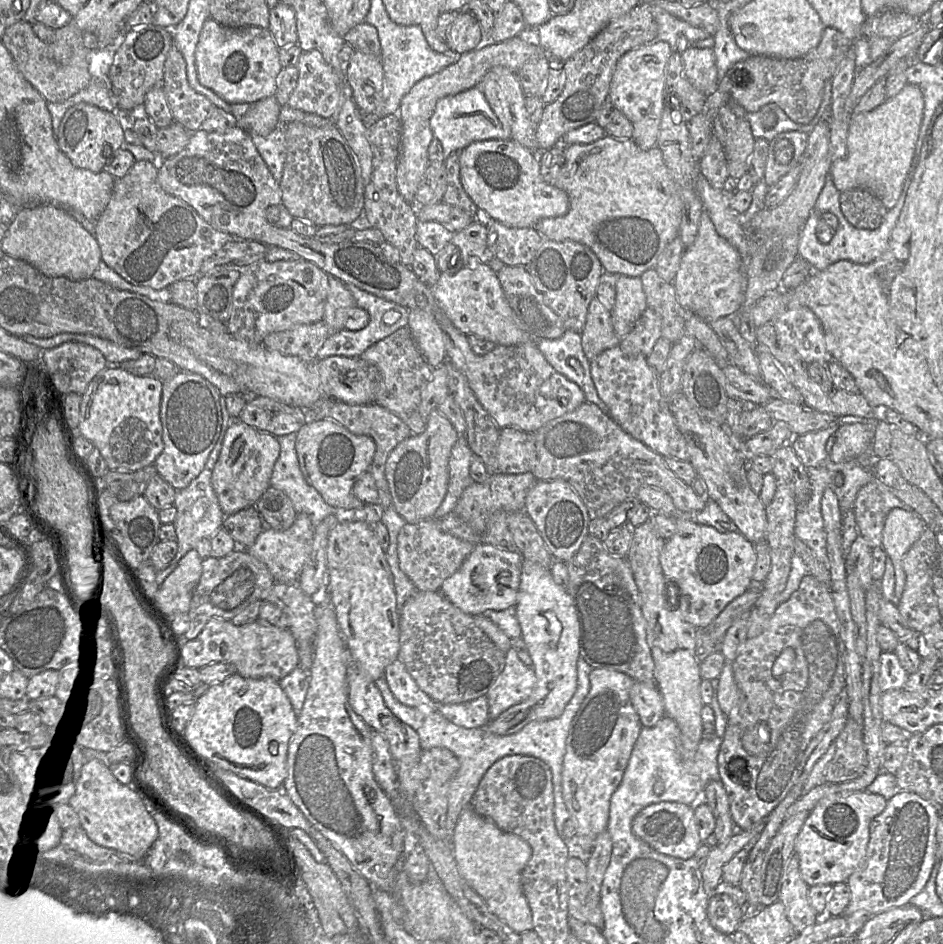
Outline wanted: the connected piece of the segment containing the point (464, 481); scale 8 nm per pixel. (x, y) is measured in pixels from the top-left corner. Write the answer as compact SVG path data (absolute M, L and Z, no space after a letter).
M460 436L451 450L447 493L434 515L435 519L453 513L462 492L473 483L469 473L473 457L466 437Z

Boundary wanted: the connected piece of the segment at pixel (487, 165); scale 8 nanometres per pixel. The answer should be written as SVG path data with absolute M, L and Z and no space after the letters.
M511 138L473 142L460 151L459 160L462 186L485 219L529 228L543 218L564 216L569 210L568 194L543 180L538 154Z

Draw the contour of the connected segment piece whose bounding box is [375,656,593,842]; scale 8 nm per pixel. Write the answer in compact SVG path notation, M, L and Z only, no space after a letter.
M580 656L577 661L577 689L563 713L558 718L529 722L518 732L504 736L492 734L485 727L465 728L457 726L443 717L437 710L421 710L406 706L394 697L384 676L375 680L375 685L380 691L386 707L399 720L417 732L422 751L431 748L445 748L450 750L459 760L459 769L451 780L448 790L446 829L448 830L449 842L451 842L451 836L461 812L465 807L471 805L473 796L486 772L496 761L510 755L532 756L544 761L550 767L553 782L555 827L558 834L563 836L564 823L571 817L562 794L562 769L566 740L571 722L590 690L589 675L592 670L593 667Z

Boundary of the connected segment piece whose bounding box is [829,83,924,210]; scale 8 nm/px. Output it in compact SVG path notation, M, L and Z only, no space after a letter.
M906 83L901 91L875 109L852 114L847 134L846 152L832 162L830 176L840 191L862 188L871 191L885 207L892 209L901 194L914 156L922 116L924 98L916 85Z

